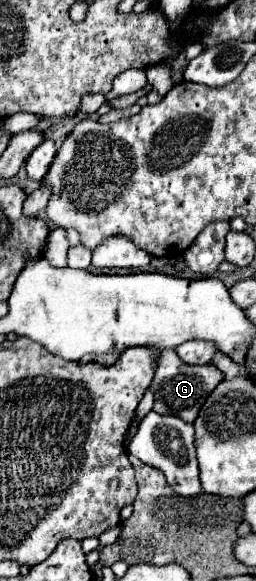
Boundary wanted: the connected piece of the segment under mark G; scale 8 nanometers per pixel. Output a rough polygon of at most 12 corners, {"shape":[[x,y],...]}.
{"shape":[[164,350],[150,384],[154,412],[194,422],[224,380]]}

